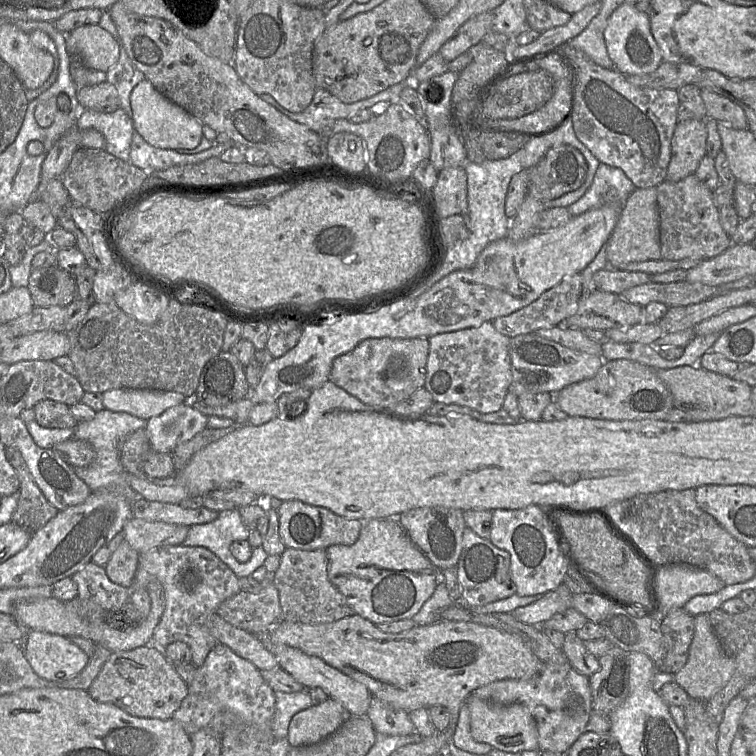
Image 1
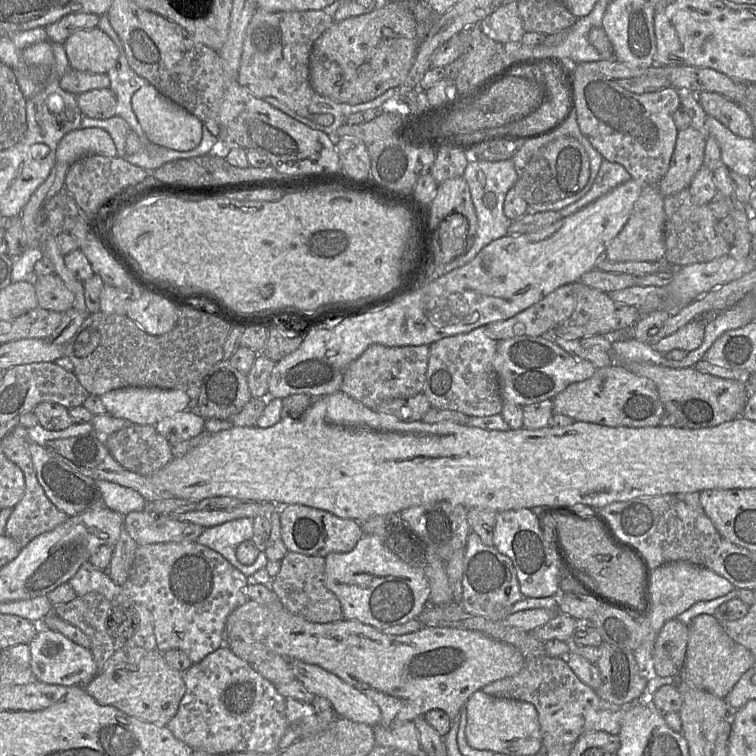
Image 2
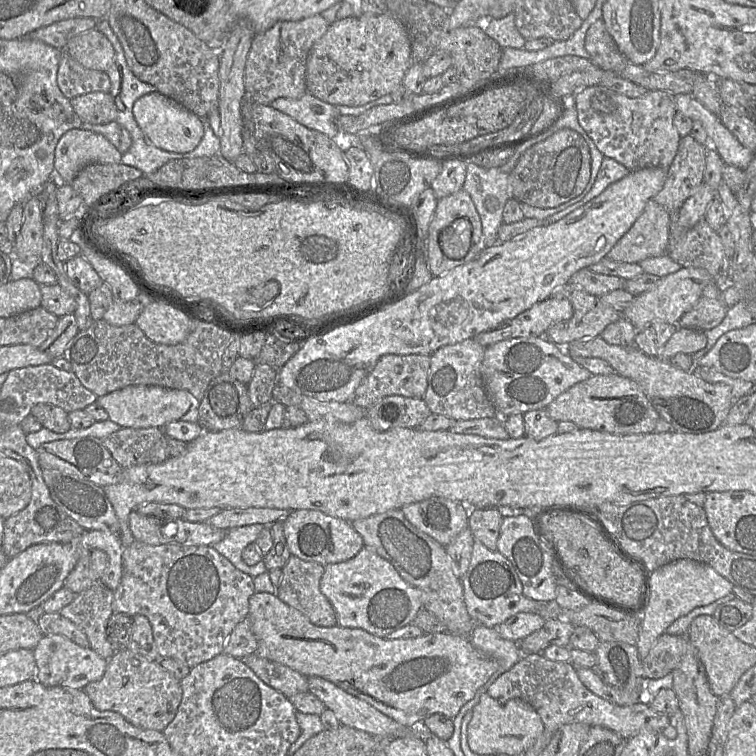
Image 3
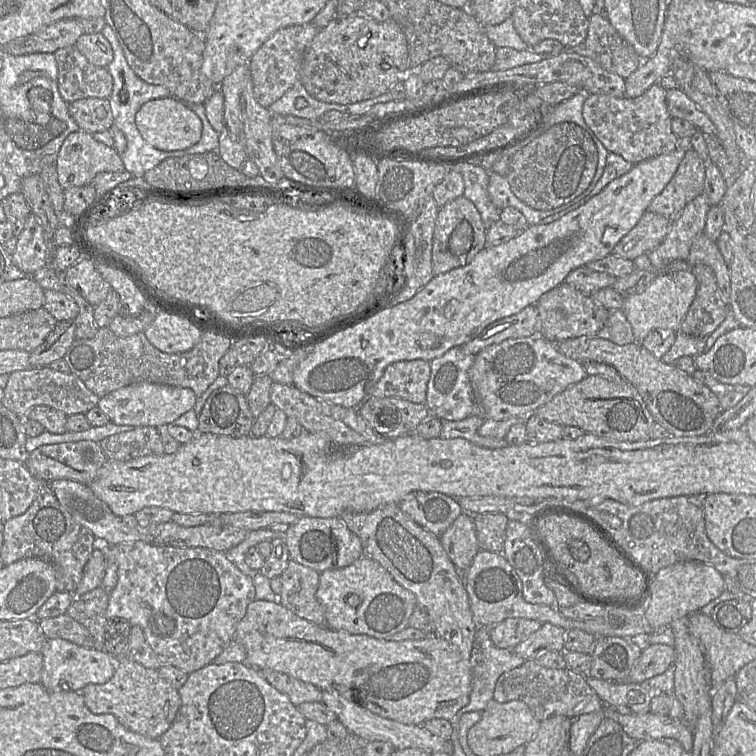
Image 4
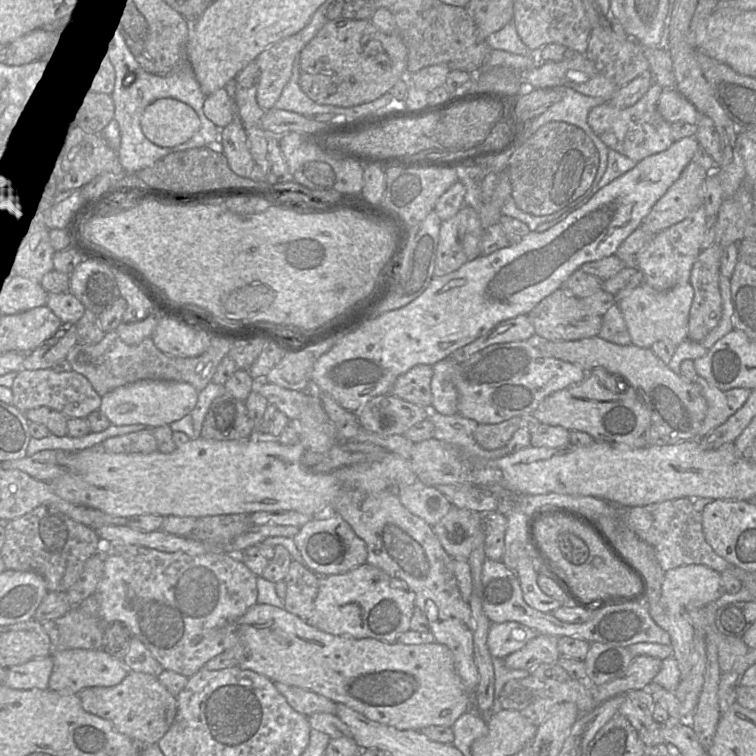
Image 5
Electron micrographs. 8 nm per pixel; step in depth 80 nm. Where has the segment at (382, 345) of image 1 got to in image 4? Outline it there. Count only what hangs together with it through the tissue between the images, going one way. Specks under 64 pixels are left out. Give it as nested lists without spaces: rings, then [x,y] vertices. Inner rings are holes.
[[[423,359],[390,364],[370,390],[368,397],[399,397],[414,403],[426,403],[430,362]]]

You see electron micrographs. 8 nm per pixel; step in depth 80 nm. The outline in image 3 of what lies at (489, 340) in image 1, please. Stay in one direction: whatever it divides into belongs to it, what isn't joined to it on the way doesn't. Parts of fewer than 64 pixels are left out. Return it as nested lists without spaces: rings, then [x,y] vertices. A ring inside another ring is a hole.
[[[474,338],[446,345],[430,355],[428,385],[423,397],[430,411],[456,421],[493,418],[497,411],[488,398],[480,373],[485,347]]]

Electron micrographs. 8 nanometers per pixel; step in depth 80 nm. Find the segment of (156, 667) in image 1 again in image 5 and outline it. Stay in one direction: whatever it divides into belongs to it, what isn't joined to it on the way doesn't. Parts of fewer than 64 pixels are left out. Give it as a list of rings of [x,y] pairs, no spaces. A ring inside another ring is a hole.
[[[130,671],[124,680],[111,687],[89,687],[77,694],[87,712],[110,721],[119,732],[141,745],[157,744],[167,733],[177,714],[177,697],[155,676]]]

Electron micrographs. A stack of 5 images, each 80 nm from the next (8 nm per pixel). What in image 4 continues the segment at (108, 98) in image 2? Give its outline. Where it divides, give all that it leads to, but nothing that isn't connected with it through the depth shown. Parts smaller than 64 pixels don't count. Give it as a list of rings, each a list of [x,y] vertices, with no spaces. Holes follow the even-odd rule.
[[[79,99],[68,103],[68,110],[79,130],[88,134],[109,130],[113,124],[109,99]]]

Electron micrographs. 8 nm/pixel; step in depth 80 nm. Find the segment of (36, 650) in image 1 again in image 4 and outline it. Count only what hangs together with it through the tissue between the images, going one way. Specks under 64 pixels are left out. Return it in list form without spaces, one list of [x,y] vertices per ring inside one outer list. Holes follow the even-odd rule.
[[[61,638],[47,639],[42,650],[40,684],[51,691],[80,692],[89,684],[104,684],[114,675],[116,660],[105,650],[78,646]]]

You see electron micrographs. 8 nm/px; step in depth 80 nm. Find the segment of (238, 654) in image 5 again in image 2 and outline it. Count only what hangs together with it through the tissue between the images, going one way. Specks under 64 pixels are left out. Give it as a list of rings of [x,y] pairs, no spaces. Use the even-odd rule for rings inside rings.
[[[249,582],[246,594],[250,600],[266,606],[272,613],[273,628],[264,644],[272,652],[290,660],[301,660],[331,672],[355,687],[380,708],[380,725],[396,728],[425,717],[432,709],[442,709],[451,721],[460,713],[468,698],[494,681],[514,676],[522,669],[525,657],[514,646],[496,640],[482,632],[452,627],[425,627],[402,635],[389,635],[358,620],[342,619],[328,623],[314,623],[286,610],[274,590],[267,585]]]

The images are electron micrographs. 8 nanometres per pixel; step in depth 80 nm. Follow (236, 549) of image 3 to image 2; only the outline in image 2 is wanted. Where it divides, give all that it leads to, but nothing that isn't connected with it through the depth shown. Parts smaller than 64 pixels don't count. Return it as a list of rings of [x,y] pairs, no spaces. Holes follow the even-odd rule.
[[[240,518],[205,528],[196,542],[218,552],[237,570],[250,578],[258,570],[265,568],[269,561],[265,551],[260,551],[257,559],[251,565],[244,565],[238,561],[236,557],[238,545],[245,540],[251,540],[252,536],[253,520]]]

